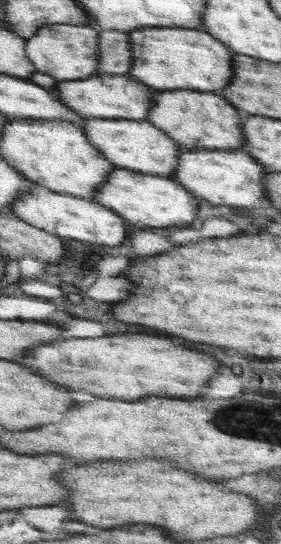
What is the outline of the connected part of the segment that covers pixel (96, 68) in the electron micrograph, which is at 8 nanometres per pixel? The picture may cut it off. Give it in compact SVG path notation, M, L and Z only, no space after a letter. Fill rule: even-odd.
M54 24L29 38L29 57L42 74L58 81L86 80L101 75L101 34L90 25Z

